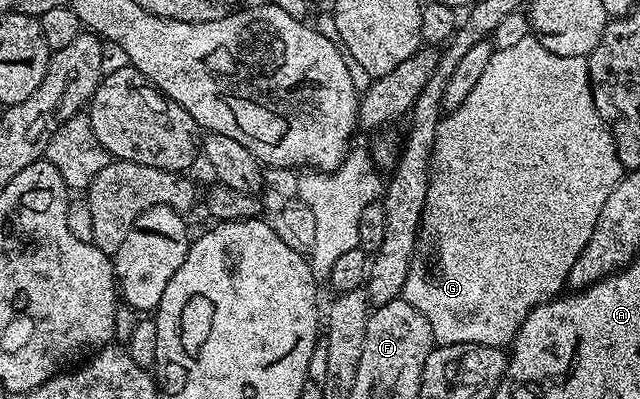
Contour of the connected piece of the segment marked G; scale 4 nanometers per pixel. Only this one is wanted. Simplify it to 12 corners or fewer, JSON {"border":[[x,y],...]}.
{"border":[[497,49],[401,297],[512,346],[623,176],[589,62]]}

